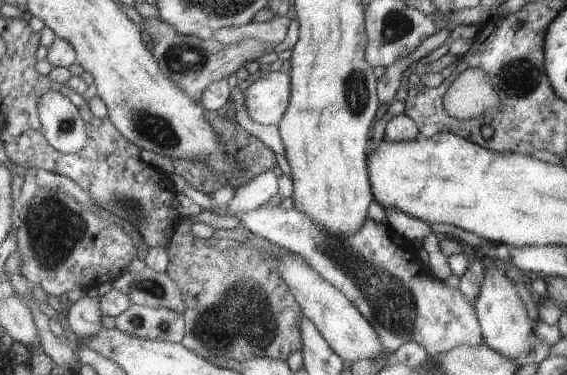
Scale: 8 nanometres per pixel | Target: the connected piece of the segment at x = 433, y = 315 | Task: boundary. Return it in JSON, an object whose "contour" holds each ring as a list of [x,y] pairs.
{"contour":[[[216,200],[212,202],[216,208],[219,207],[220,215],[237,217],[240,224],[256,236],[261,236],[270,243],[278,244],[300,255],[316,272],[324,276],[324,280],[340,287],[340,290],[343,290],[355,303],[356,308],[368,319],[368,322],[375,326],[380,340],[393,354],[407,342],[421,344],[431,356],[448,352],[462,345],[473,347],[484,343],[483,326],[480,324],[479,315],[476,314],[475,303],[464,296],[460,287],[452,288],[450,284],[433,277],[429,267],[420,262],[419,249],[407,239],[402,238],[393,227],[368,219],[368,222],[354,236],[352,234],[346,236],[346,234],[332,234],[324,230],[318,222],[314,222],[314,218],[310,218],[308,214],[296,208],[284,210],[279,205],[274,208],[260,206],[256,210],[230,214],[228,205],[220,207]]]}

